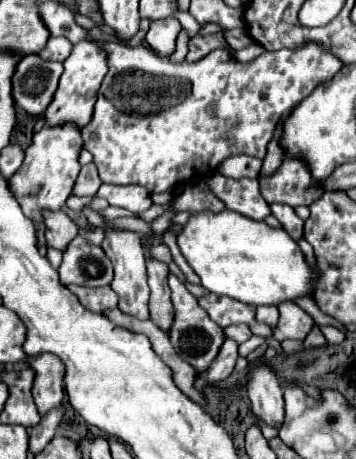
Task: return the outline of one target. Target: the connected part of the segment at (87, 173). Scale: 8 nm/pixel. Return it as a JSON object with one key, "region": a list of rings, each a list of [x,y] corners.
{"region":[[[90,163],[90,165],[82,167],[72,193],[78,195],[78,197],[94,197],[94,193],[98,191],[100,185],[102,185],[102,181],[100,181],[100,177],[96,173],[96,165]]]}

